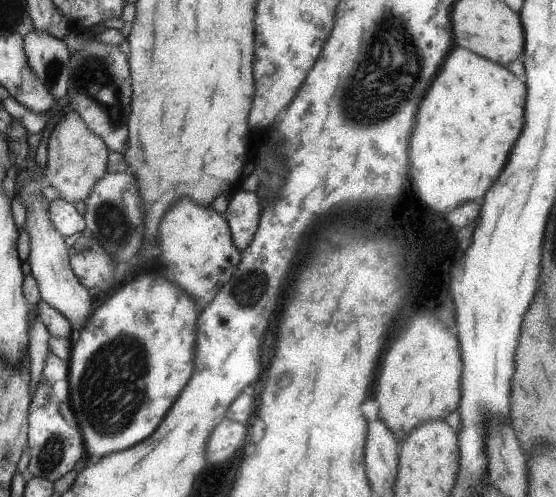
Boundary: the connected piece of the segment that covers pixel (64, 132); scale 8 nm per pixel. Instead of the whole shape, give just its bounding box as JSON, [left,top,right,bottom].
[43,111,109,203]

